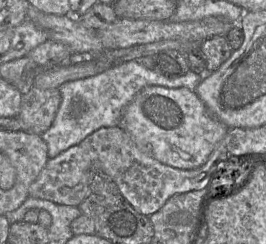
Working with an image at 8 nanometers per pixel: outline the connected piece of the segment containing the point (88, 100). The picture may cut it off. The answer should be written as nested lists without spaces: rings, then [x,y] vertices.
[[[130,60],[114,64],[107,70],[95,76],[68,81],[62,84],[59,87],[61,95],[60,106],[57,110],[57,113],[51,126],[41,135],[42,139],[47,144],[49,159],[53,159],[57,157],[60,153],[69,149],[70,147],[81,143],[90,134],[92,134],[100,128],[119,126],[125,109],[133,101],[136,95],[139,92],[141,92],[144,88],[149,86],[161,86],[172,89],[185,87],[189,90],[195,91],[198,85],[203,80],[203,76],[204,75],[200,75],[189,70],[183,76],[170,79],[148,69],[142,64],[142,62],[138,60]]]

